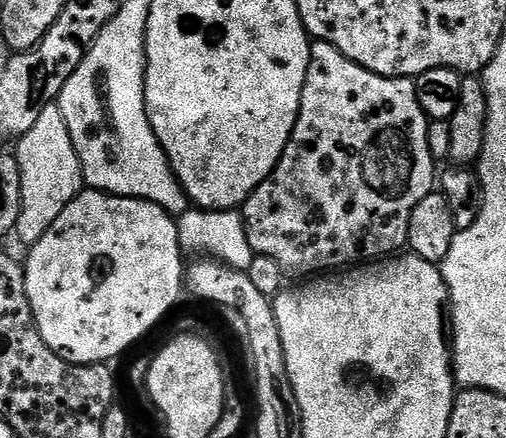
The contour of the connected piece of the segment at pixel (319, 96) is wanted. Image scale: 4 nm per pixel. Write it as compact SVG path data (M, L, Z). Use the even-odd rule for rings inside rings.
M314 40L310 45L310 61L308 74L304 78L304 90L300 98L300 110L296 118L296 126L288 138L288 146L284 146L284 154L274 168L274 172L265 182L246 199L240 213L245 220L248 242L251 250L259 257L267 256L275 260L282 268L290 272L310 272L306 274L322 274L327 270L342 270L359 262L374 262L379 258L389 257L407 247L408 222L412 218L412 210L420 206L420 202L429 192L435 191L436 161L432 158L432 150L428 150L428 130L430 120L424 114L420 102L416 98L416 86L413 79L381 76L356 62L352 62L336 46L323 40Z

